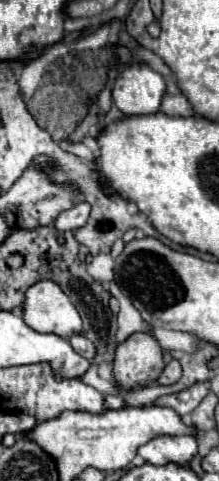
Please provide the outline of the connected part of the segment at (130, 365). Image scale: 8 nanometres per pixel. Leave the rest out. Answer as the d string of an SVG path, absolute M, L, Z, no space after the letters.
M135 332L117 346L113 374L123 390L139 382L155 382L163 368L163 348L149 332Z

